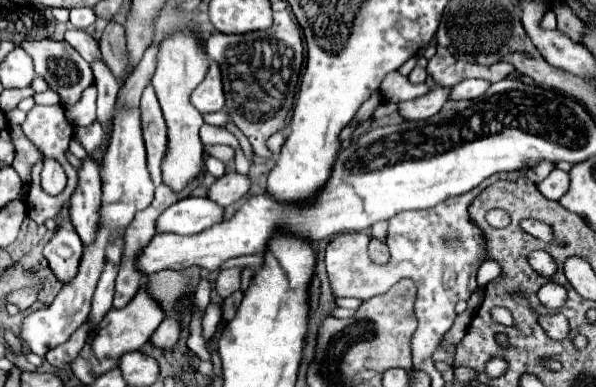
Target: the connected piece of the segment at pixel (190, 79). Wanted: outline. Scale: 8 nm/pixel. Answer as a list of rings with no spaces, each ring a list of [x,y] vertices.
[[[174,31],[164,35],[158,53],[158,67],[152,77],[152,87],[156,89],[168,127],[168,147],[166,155],[162,157],[162,183],[168,185],[174,193],[186,189],[202,171],[202,143],[198,131],[204,121],[202,113],[192,107],[190,93],[206,77],[208,65],[208,55],[200,43],[200,35],[192,31]]]

